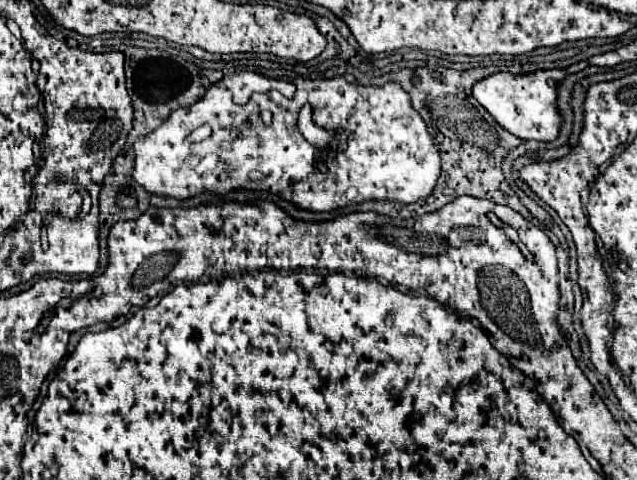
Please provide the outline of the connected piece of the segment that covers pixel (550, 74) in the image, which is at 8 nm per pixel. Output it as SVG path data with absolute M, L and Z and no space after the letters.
M541 69L541 71L518 75L495 73L475 83L473 97L509 133L521 139L555 141L563 127L563 117L557 109L557 81L561 81L561 73L557 73L557 69Z

